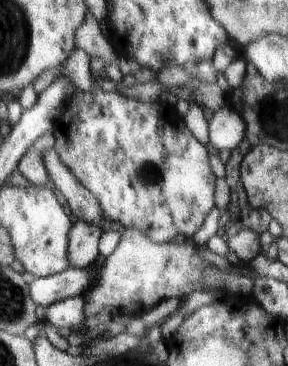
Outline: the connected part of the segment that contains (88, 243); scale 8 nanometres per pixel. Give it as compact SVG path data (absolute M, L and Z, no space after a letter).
M77 220L68 235L68 256L71 266L88 269L98 256L98 236L102 230L96 225Z

